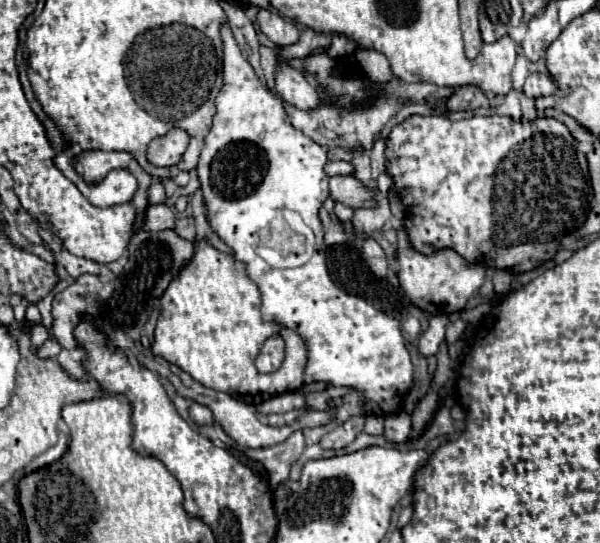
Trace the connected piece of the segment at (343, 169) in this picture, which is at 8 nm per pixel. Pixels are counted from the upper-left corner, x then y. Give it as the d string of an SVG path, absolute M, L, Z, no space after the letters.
M336 160L336 162L328 162L324 166L324 172L328 176L348 176L348 174L354 174L354 166L352 166L352 162Z

